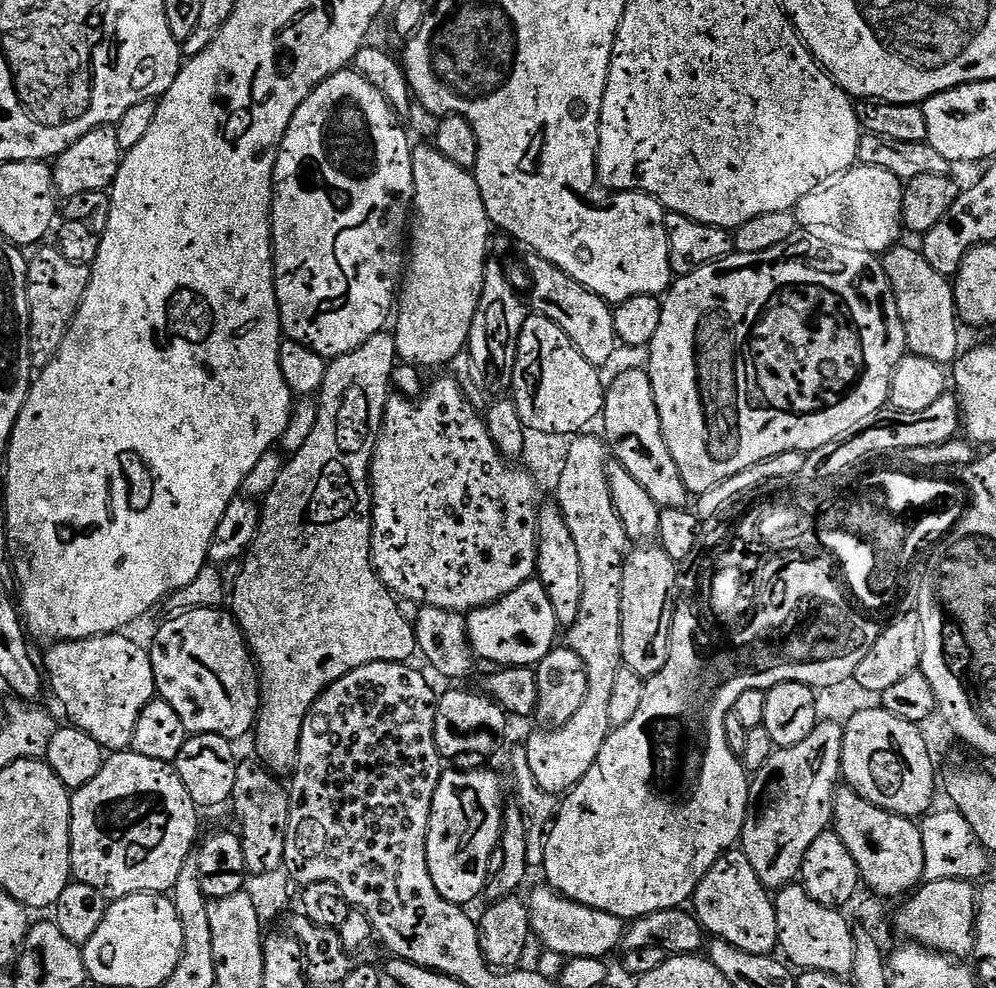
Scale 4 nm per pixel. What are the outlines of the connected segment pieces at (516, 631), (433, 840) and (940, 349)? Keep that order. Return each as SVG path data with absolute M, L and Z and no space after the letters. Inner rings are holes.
M539 579L527 580L518 590L503 596L498 602L488 604L484 608L476 608L467 613L468 642L471 650L482 661L489 660L492 666L511 666L513 668L532 668L540 664L546 654L550 654L557 647L556 635L562 631L562 625L554 612L554 602L550 600L550 594L546 586L542 586Z
M445 771L438 782L433 798L432 813L429 818L426 854L430 866L430 878L438 886L438 894L446 902L468 906L471 900L485 895L492 867L490 858L500 847L500 833L504 831L504 788L492 772L450 772Z
M903 246L890 248L883 253L882 263L892 283L894 298L898 302L898 314L902 318L906 330L908 352L914 356L930 358L945 366L951 365L962 352L962 347L960 348L961 325L958 323L956 315L956 294L953 281L947 276L938 274L938 270L934 270L934 266L930 266L930 262L926 262L923 251L917 249L915 252L914 249L903 248Z

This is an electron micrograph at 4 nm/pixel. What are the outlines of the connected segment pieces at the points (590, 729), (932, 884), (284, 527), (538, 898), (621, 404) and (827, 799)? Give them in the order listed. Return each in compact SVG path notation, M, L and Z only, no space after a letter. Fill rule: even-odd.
M589 695L588 701L561 728L536 730L532 736L532 748L528 752L530 770L534 770L534 778L542 790L557 794L567 794L576 787L577 782L590 770L590 766L598 758L608 733L612 731L610 722L610 702L607 695Z
M967 880L930 881L923 883L896 912L895 931L901 932L905 941L929 948L953 958L968 958L976 950L976 914L978 909L978 888Z
M385 330L374 334L358 350L350 354L335 357L326 370L324 386L318 393L320 409L316 412L316 425L308 432L304 445L296 452L293 460L289 459L284 465L282 474L278 474L278 482L274 482L274 490L263 497L260 513L260 529L256 541L248 549L247 556L239 565L240 577L236 585L230 588L230 611L236 617L248 647L255 660L260 677L260 714L256 718L254 737L256 736L255 759L266 765L277 778L291 777L296 769L299 756L299 740L302 738L304 719L324 691L332 684L342 679L351 671L358 670L368 663L398 663L408 662L411 656L417 655L416 629L410 622L402 618L398 610L397 597L380 580L376 567L372 564L372 489L370 473L372 470L372 455L376 449L376 439L380 436L380 427L384 421L384 408L388 404L392 385L392 372L398 364L396 355L396 338L391 331Z
M551 886L536 888L532 892L532 897L527 897L528 919L531 931L549 948L552 952L557 952L563 958L608 958L615 948L621 947L626 931L625 921L619 920L614 914L606 914L601 908L591 908L582 906L570 898L556 891Z
M643 367L628 368L625 372L618 373L612 384L610 380L604 393L603 420L603 435L609 449L614 453L615 459L626 466L630 475L646 489L646 494L650 494L650 498L654 498L658 505L688 508L690 493L686 482L682 482L682 474L678 474L678 462L674 462L670 446L666 446L652 380Z
M838 734L832 742L832 756L824 756L824 768L802 776L802 784L788 786L780 806L772 808L756 830L744 830L742 851L754 866L758 878L769 890L787 888L799 877L806 850L810 850L814 838L829 831L833 823L832 807L842 780L842 750L838 748ZM837 783L837 784L836 784ZM744 844L744 845L743 845Z

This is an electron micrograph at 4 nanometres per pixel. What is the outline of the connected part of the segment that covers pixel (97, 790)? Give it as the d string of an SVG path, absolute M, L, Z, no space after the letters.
M131 750L111 753L105 759L102 770L98 770L98 778L75 789L71 798L72 875L79 883L94 886L94 890L108 897L109 901L139 892L171 893L178 882L178 874L182 874L182 866L198 844L198 809L172 764L142 758L142 754Z

